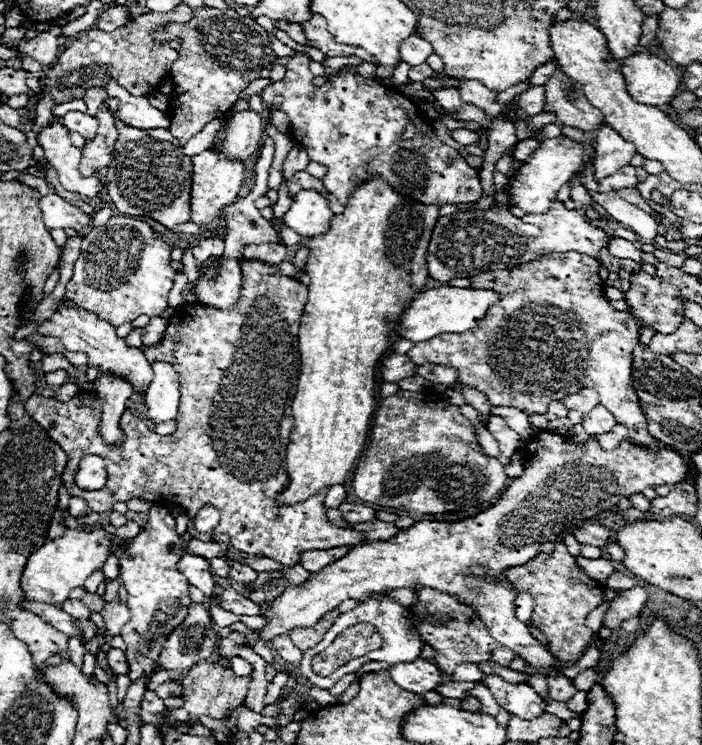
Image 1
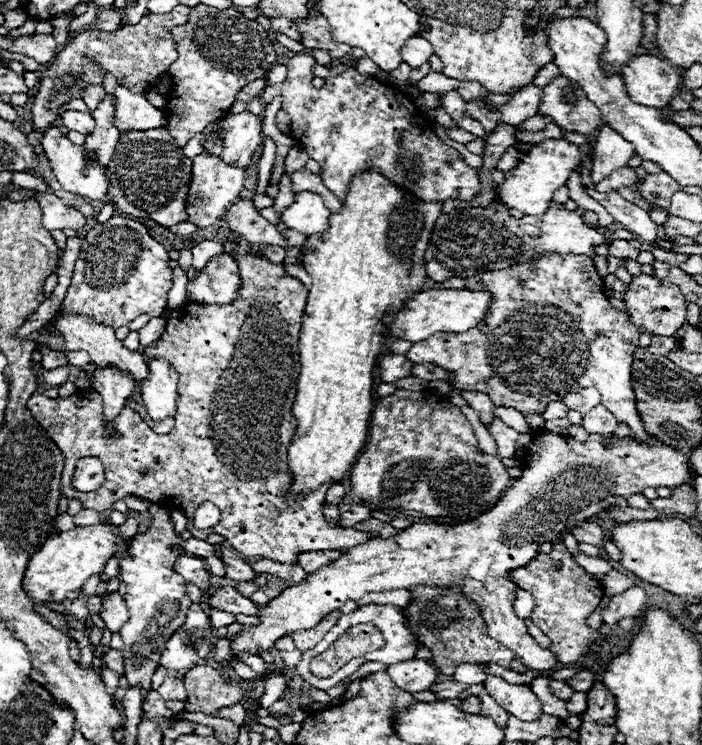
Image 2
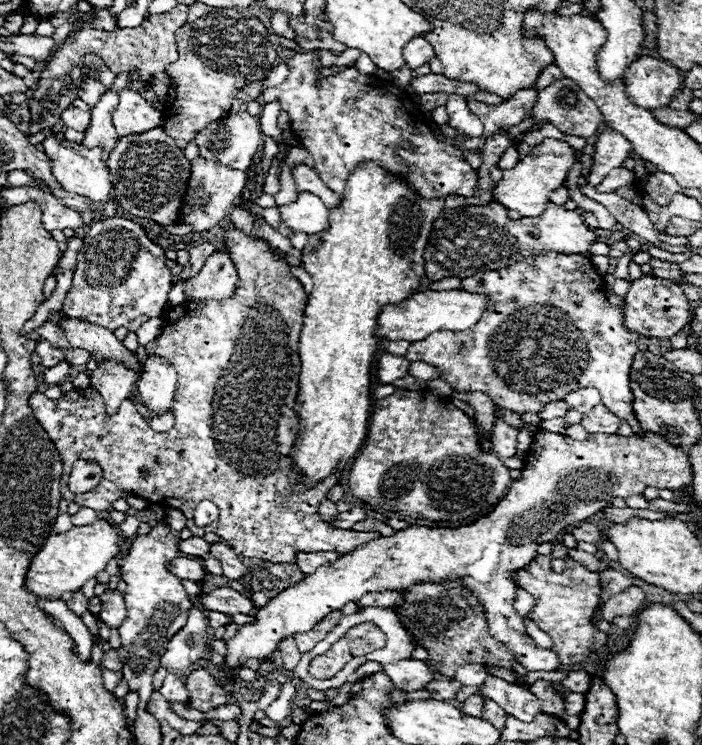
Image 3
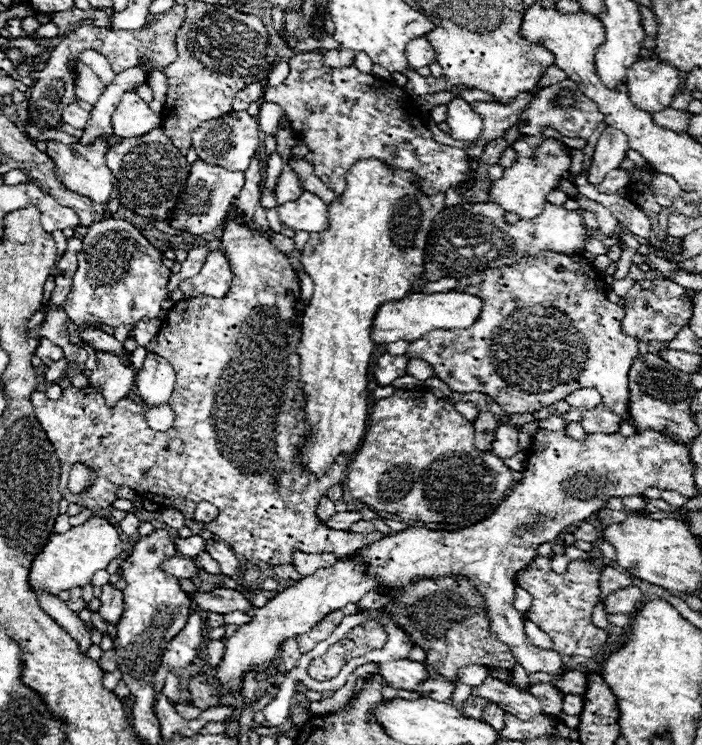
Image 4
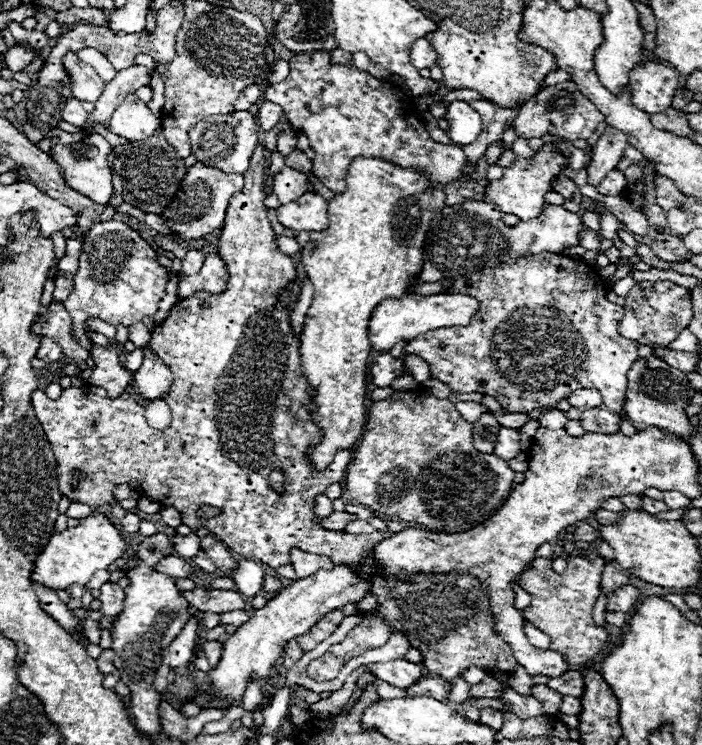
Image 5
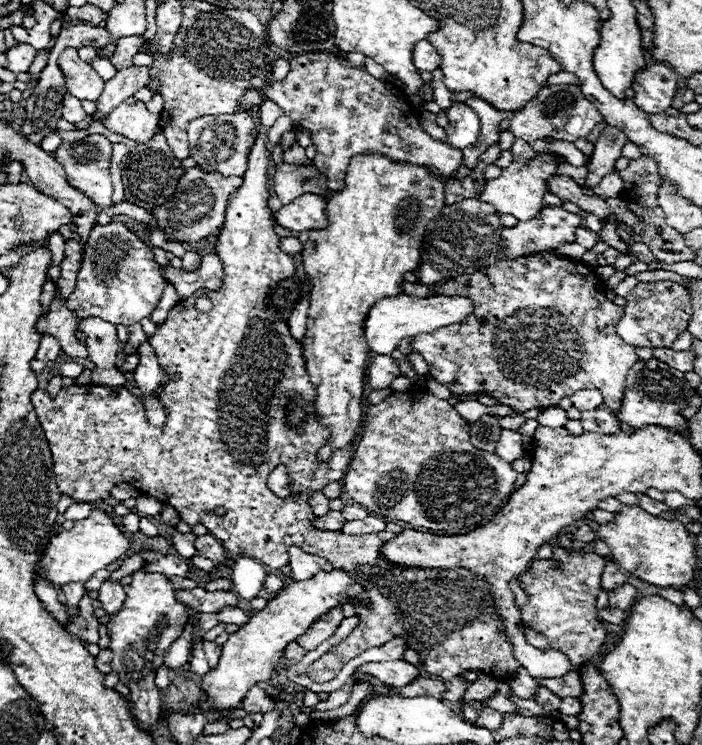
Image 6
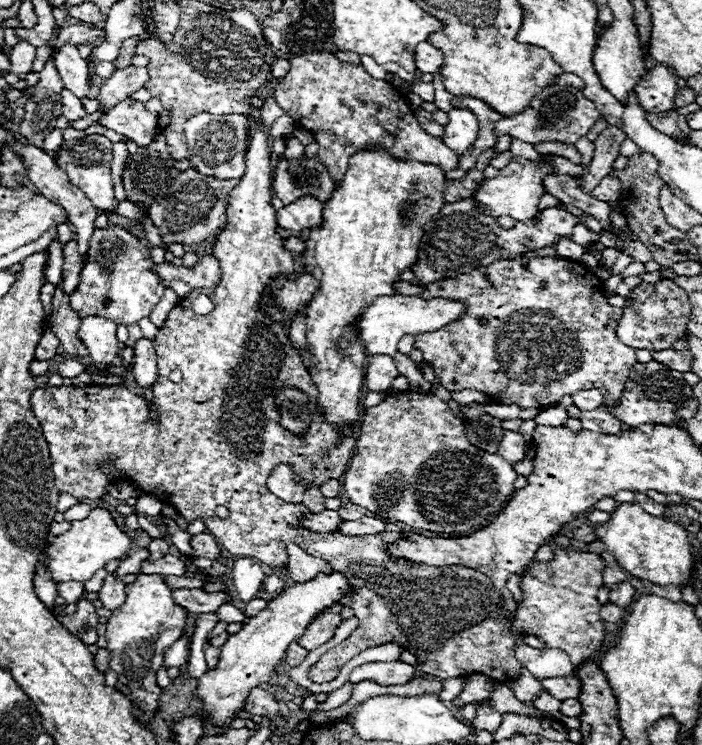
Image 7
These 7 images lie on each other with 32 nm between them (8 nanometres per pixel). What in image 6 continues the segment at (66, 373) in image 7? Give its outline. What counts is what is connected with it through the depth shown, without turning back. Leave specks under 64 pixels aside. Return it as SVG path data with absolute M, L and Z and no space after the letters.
M70 360L70 362L64 362L64 364L60 366L58 374L60 374L60 376L68 376L68 378L78 378L78 376L82 374L82 366L80 366L78 362Z

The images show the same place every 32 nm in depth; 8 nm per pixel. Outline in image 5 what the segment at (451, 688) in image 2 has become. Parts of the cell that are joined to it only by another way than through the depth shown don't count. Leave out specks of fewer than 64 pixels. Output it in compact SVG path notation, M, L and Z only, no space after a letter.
M422 678L412 686L412 690L406 690L410 696L430 696L440 702L444 702L450 694L450 682L438 680L438 678Z

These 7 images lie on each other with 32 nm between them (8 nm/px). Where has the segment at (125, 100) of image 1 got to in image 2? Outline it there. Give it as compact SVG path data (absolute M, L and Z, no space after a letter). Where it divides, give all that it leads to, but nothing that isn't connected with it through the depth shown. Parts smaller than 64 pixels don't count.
M110 73L104 75L103 87L106 93L114 94L118 100L114 124L118 130L152 130L165 127L168 123L164 112L154 108L144 96L132 94L124 86L118 86L117 79Z

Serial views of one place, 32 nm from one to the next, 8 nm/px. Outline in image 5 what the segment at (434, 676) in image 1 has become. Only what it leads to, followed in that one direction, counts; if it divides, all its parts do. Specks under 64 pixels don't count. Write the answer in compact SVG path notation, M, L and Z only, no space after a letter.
M392 660L384 664L370 664L372 674L396 688L410 688L424 678L424 666L408 660Z

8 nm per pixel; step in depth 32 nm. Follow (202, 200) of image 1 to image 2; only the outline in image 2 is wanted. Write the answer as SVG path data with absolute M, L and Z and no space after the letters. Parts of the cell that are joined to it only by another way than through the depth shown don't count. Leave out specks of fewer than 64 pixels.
M198 154L192 158L192 180L188 192L188 222L196 224L198 228L212 226L218 218L226 214L226 208L236 204L240 190L244 188L244 168L236 168L232 164L222 162L222 158L214 158L208 154Z

